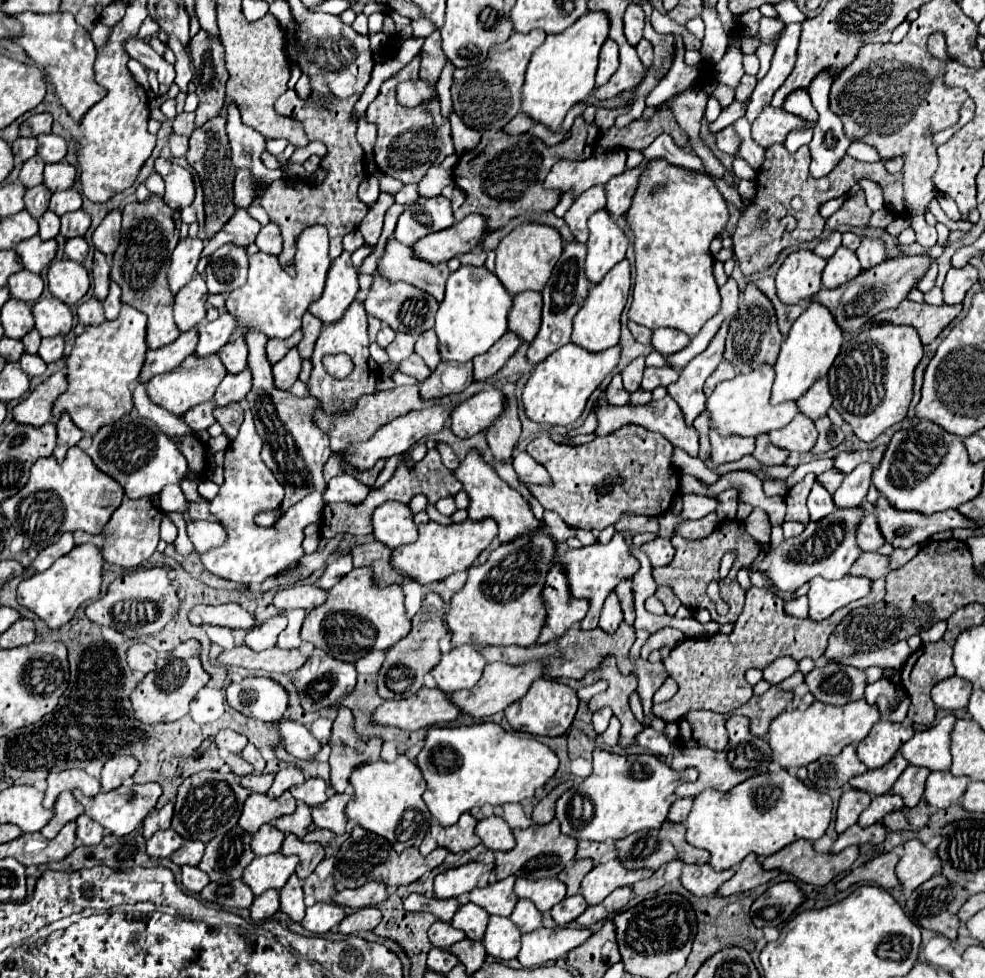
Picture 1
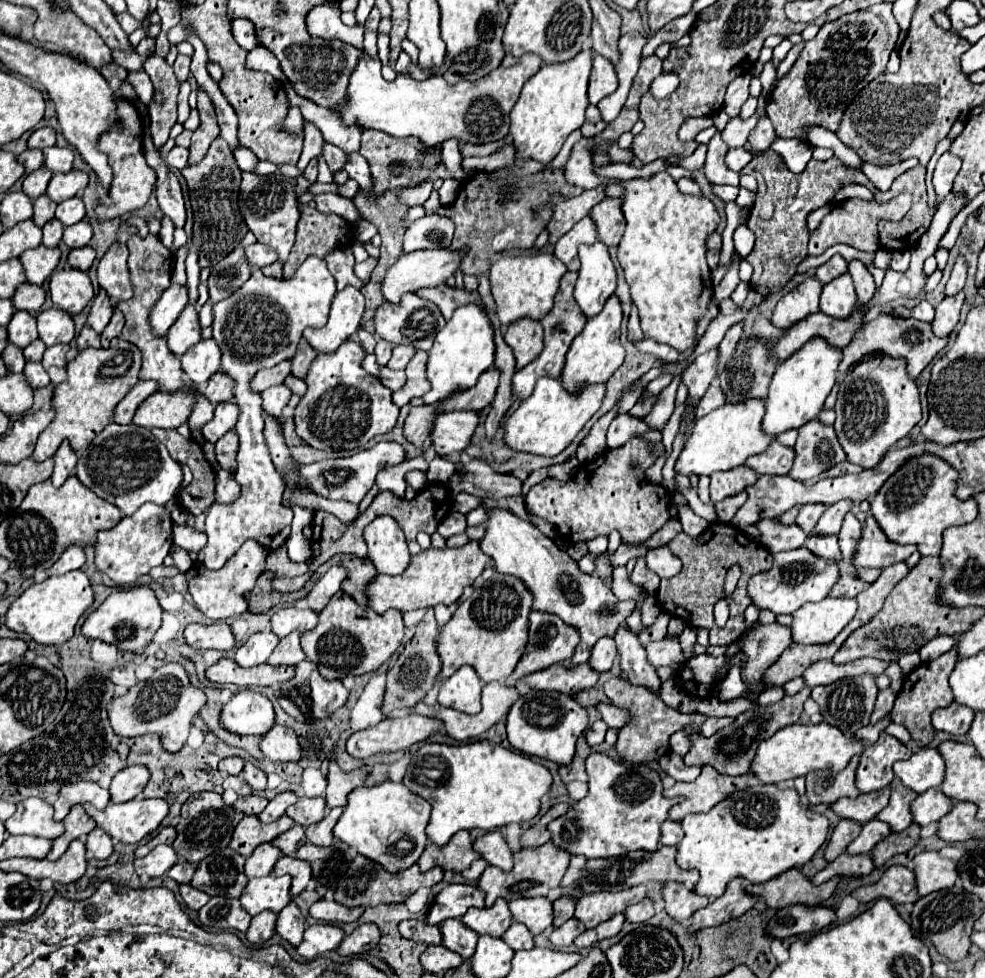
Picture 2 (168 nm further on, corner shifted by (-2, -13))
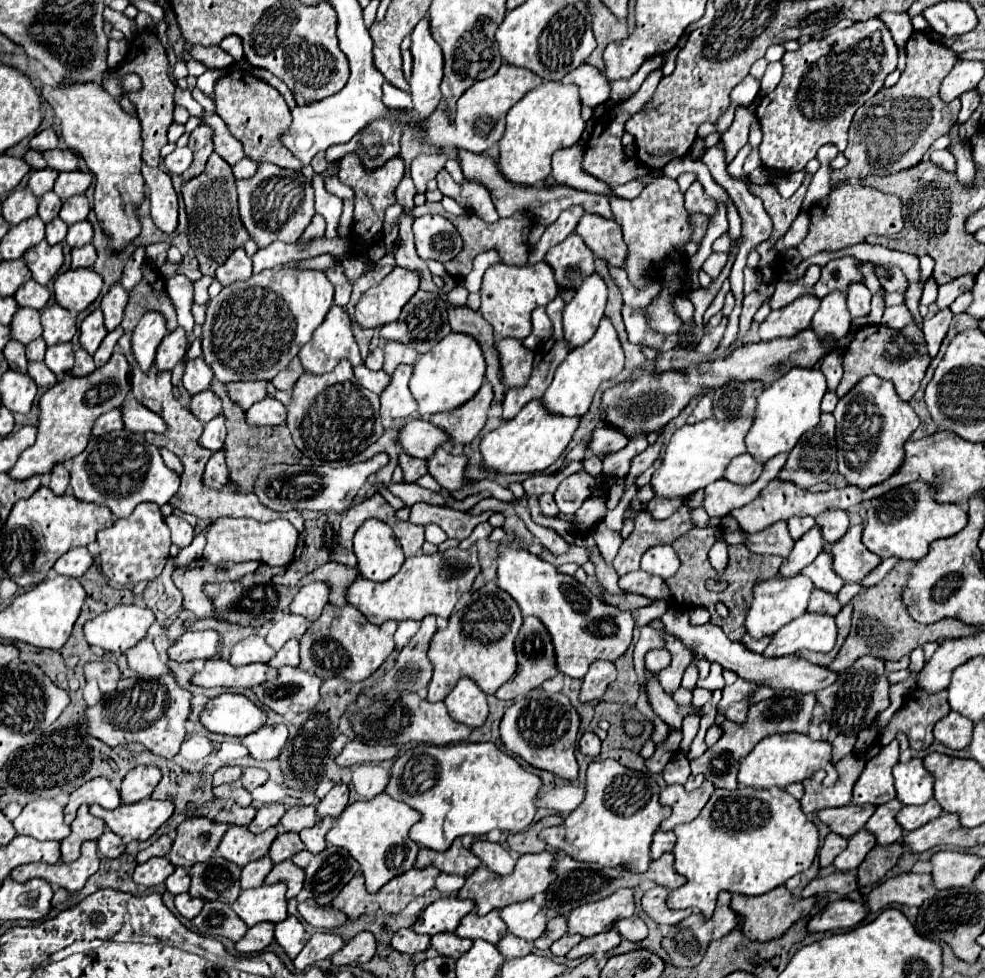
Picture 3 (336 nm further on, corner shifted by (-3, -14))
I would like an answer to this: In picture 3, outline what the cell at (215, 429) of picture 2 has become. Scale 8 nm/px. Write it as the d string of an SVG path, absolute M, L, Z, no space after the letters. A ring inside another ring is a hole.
M220 415L216 419L212 419L208 425L204 425L204 433L200 435L198 443L200 447L216 453L222 449L224 445L224 437L226 437L226 427L224 427L224 419L220 419Z

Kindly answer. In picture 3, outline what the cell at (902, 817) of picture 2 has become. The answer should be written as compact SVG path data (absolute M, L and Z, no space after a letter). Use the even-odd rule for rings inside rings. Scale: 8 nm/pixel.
M892 799L892 801L880 805L874 811L874 815L868 819L868 823L864 825L864 829L876 837L878 845L892 845L902 839L902 829L894 819L900 809L902 809L900 801Z

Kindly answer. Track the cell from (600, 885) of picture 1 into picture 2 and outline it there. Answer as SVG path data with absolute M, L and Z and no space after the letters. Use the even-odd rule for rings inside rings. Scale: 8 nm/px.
M635 886L619 892L591 892L579 898L575 908L575 918L581 920L587 928L595 928L617 912L623 912L627 906L637 904L645 898L647 886Z

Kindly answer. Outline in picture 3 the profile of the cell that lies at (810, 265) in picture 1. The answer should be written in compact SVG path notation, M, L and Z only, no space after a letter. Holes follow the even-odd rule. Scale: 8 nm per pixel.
M802 295L790 305L772 311L764 323L760 323L760 341L772 341L778 337L794 337L810 327L820 301L814 295Z

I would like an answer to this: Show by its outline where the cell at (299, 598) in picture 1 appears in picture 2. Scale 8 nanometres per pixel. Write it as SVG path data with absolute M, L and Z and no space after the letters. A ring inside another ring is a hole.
M287 606L287 608L281 608L277 610L273 616L271 616L271 628L273 632L283 638L287 636L289 632L293 630L299 630L299 632L307 632L311 628L315 628L319 622L319 614L311 608L295 608L295 606Z

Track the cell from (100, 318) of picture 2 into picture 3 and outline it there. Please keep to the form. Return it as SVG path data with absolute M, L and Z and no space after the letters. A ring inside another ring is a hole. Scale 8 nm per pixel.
M96 309L80 325L80 347L90 355L94 355L104 337L106 337L104 317L102 317L102 311Z

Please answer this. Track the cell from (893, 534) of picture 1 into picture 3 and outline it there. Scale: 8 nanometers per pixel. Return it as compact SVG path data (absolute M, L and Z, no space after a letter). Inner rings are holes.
M852 525L836 543L824 543L822 551L832 555L832 569L846 583L864 579L880 561L860 543L862 525Z

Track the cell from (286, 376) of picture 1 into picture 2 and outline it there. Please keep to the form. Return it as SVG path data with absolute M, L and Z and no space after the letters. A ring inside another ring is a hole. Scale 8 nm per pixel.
M285 384L267 388L265 392L261 392L261 396L263 396L263 410L267 410L273 416L281 416L281 410L287 406L291 394L293 392Z

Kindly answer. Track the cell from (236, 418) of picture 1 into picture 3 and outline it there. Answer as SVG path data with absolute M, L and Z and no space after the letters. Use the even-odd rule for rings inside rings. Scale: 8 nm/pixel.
M218 451L218 453L214 453L210 457L202 479L204 479L202 483L206 487L216 489L216 491L220 491L226 485L226 481L228 481L228 469L226 469L226 463L224 463L224 451Z

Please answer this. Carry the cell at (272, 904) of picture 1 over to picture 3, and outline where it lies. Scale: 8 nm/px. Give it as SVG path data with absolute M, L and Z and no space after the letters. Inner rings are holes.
M258 923L250 927L248 933L236 943L236 951L240 953L260 953L274 941L274 925Z

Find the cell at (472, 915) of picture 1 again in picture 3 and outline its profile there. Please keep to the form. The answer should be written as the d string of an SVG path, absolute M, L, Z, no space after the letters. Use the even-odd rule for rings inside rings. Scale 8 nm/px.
M442 933L442 935L436 935L430 939L430 947L436 949L438 955L452 957L452 959L458 959L464 951L468 951L470 945L472 945L472 941L460 939L454 933Z

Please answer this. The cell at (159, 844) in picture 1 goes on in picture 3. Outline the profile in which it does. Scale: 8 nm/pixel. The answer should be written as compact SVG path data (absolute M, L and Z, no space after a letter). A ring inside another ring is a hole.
M154 857L142 865L136 867L134 871L134 883L140 885L140 887L156 887L160 883L164 883L172 873L174 873L174 865L168 863L168 859L164 857Z

